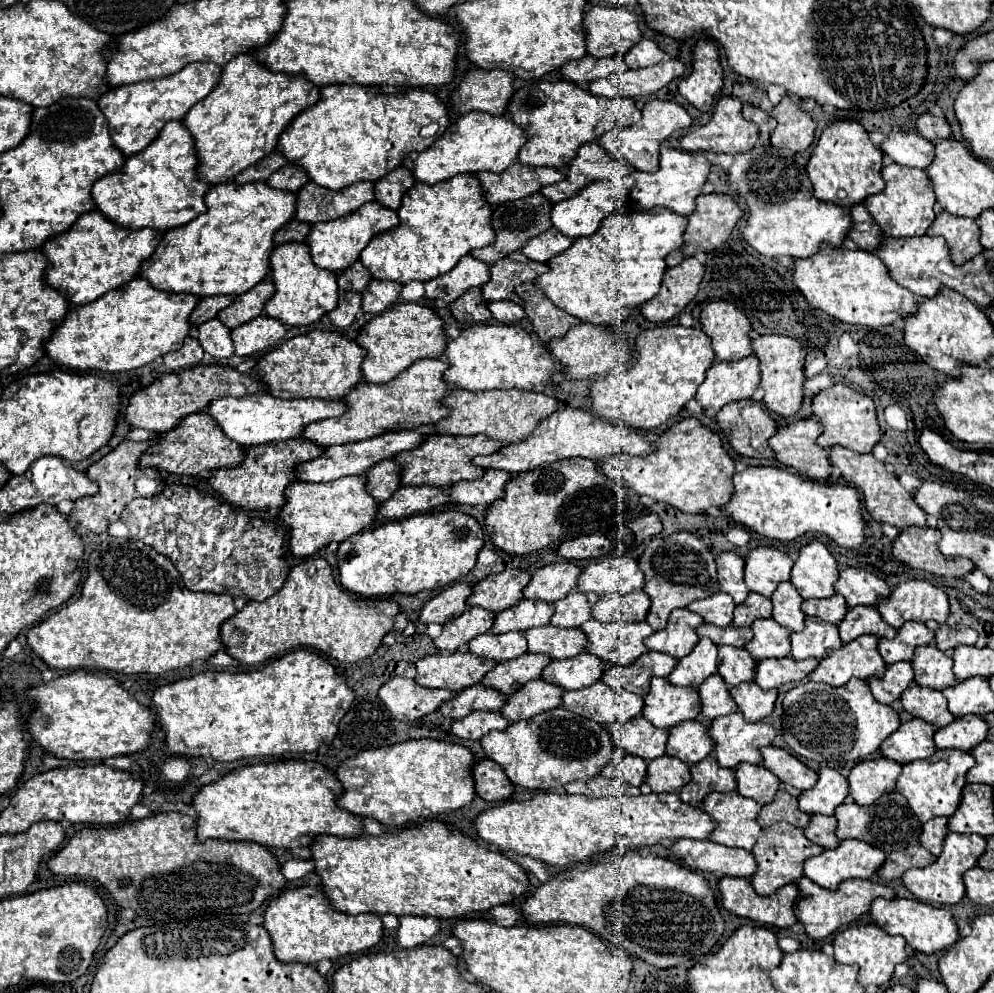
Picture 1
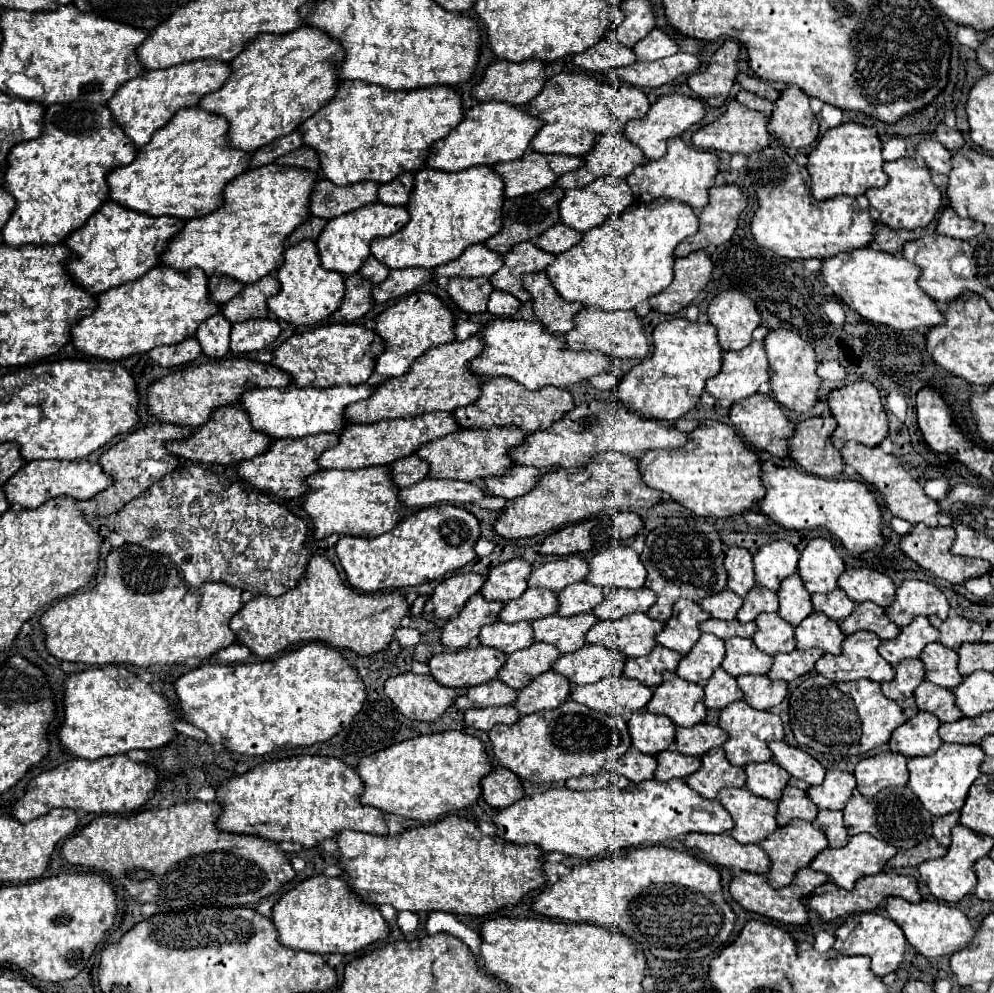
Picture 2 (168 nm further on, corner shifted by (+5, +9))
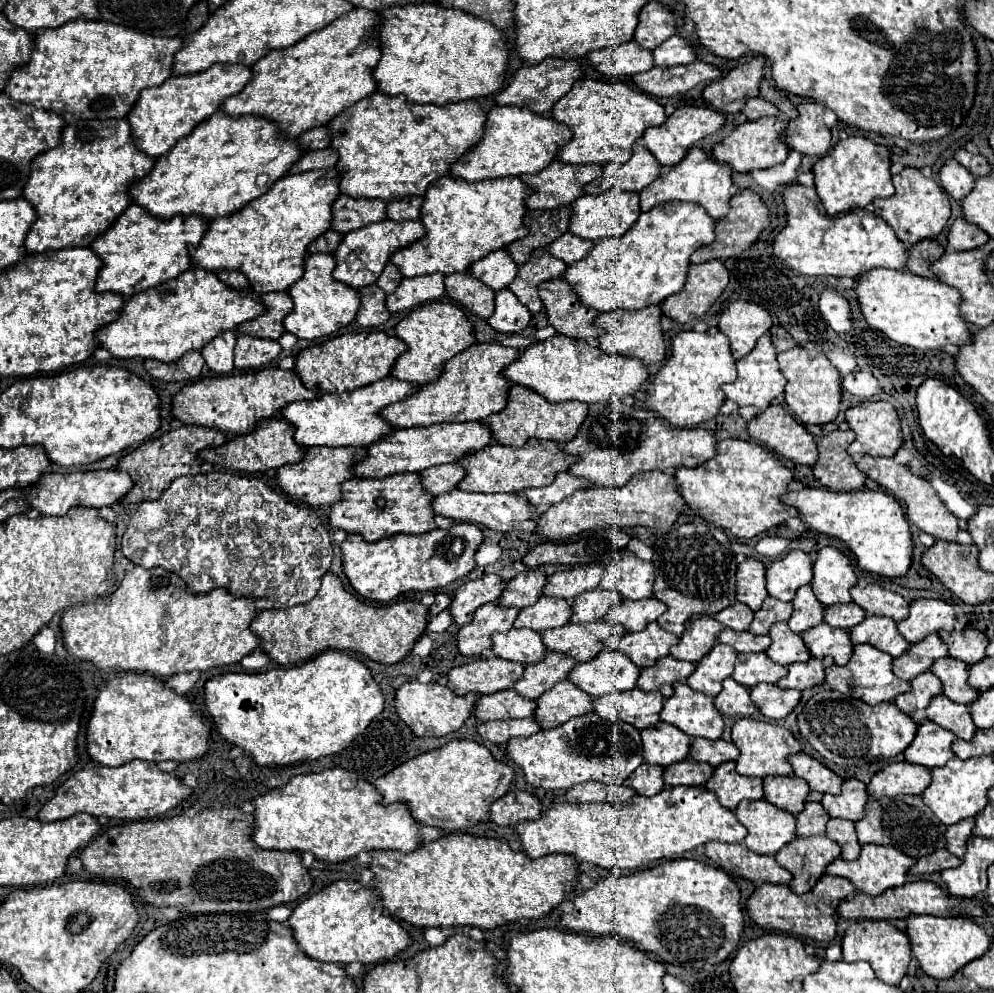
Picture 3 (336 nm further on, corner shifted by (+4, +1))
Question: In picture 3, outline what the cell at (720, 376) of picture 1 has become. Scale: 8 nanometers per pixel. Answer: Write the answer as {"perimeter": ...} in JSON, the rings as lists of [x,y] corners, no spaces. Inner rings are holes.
{"perimeter":[[[766,333],[764,337],[760,337],[760,341],[756,343],[756,347],[746,355],[742,357],[738,363],[738,379],[730,385],[722,385],[722,391],[726,393],[726,399],[730,401],[736,401],[740,407],[746,407],[746,405],[754,405],[758,409],[766,409],[774,397],[782,395],[784,393],[784,375],[780,373],[778,369],[778,361],[776,361],[776,349],[772,345],[772,339],[770,335]]]}

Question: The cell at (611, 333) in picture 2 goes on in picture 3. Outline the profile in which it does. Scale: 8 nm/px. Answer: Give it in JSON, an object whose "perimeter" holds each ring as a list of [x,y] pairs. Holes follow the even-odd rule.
{"perimeter":[[[650,305],[644,309],[636,311],[610,311],[610,313],[600,313],[596,319],[596,325],[604,329],[604,335],[598,337],[600,349],[616,355],[626,355],[626,357],[636,357],[644,361],[646,365],[654,365],[664,361],[666,357],[666,343],[664,343],[664,333],[660,325],[662,317],[662,305]]]}

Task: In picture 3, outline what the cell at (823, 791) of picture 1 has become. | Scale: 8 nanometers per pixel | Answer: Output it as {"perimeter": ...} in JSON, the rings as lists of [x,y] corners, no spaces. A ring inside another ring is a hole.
{"perimeter":[[[848,779],[842,785],[840,795],[824,795],[822,805],[830,817],[860,821],[864,817],[864,807],[868,801],[866,785],[858,779]]]}

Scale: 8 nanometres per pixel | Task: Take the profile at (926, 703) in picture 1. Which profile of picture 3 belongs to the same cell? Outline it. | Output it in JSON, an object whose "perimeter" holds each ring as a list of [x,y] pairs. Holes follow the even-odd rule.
{"perimeter":[[[938,695],[926,709],[928,719],[938,723],[940,727],[956,733],[964,741],[972,741],[976,733],[976,725],[970,717],[970,709],[966,705],[950,701],[946,695]]]}

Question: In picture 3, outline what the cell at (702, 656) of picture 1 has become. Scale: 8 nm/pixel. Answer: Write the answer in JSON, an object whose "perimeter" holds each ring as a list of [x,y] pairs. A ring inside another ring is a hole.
{"perimeter":[[[716,645],[700,663],[696,663],[696,671],[686,683],[694,691],[716,697],[722,691],[722,681],[732,675],[734,661],[736,651],[730,645]]]}

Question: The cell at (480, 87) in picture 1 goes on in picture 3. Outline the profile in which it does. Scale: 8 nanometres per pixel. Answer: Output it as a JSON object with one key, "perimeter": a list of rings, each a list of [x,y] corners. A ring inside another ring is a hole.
{"perimeter":[[[544,59],[538,65],[530,65],[530,67],[522,67],[514,73],[512,81],[508,83],[508,87],[504,91],[500,91],[496,95],[496,103],[498,105],[514,105],[514,107],[526,107],[534,113],[548,113],[552,109],[552,105],[564,97],[572,85],[582,77],[582,65],[578,59]]]}

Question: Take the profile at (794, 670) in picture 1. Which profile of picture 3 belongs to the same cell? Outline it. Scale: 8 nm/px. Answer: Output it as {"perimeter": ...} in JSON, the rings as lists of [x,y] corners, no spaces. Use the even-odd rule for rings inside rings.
{"perimeter":[[[812,657],[806,663],[792,663],[788,667],[788,675],[782,677],[776,685],[784,689],[804,691],[804,689],[824,683],[824,669],[826,669],[826,663],[816,657]]]}

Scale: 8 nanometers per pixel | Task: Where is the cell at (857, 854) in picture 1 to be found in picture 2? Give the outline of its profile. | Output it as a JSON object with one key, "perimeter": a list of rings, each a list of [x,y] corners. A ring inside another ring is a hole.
{"perimeter":[[[853,835],[849,837],[849,845],[845,847],[839,847],[839,849],[831,849],[827,847],[823,853],[819,853],[809,869],[815,869],[815,871],[821,871],[829,877],[829,881],[833,881],[835,885],[843,887],[843,889],[853,889],[853,883],[863,877],[863,875],[875,875],[883,869],[883,865],[895,855],[895,847],[893,845],[887,845],[871,835]]]}

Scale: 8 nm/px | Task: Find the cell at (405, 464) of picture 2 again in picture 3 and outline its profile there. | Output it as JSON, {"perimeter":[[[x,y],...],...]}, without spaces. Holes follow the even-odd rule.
{"perimeter":[[[452,463],[452,465],[440,465],[440,467],[426,469],[424,473],[420,473],[420,477],[428,493],[440,495],[452,489],[458,489],[458,483],[466,477],[466,471],[460,463]]]}

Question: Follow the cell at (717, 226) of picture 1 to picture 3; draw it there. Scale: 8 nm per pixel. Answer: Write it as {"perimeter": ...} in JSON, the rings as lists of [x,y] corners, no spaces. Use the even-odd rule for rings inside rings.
{"perimeter":[[[744,189],[738,195],[732,197],[730,201],[730,217],[728,219],[720,219],[716,221],[716,241],[710,245],[700,247],[694,255],[692,255],[692,263],[704,263],[704,261],[712,261],[712,259],[728,259],[728,257],[736,257],[740,255],[744,249],[752,247],[758,239],[758,235],[770,225],[770,211],[764,205],[764,201],[760,199],[760,195],[752,189]]]}

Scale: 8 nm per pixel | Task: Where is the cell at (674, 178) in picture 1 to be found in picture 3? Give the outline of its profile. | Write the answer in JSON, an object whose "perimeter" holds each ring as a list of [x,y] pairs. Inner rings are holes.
{"perimeter":[[[692,147],[688,155],[674,167],[670,167],[662,177],[658,177],[652,185],[648,185],[640,193],[642,211],[648,211],[660,203],[668,201],[694,201],[706,209],[706,213],[714,219],[722,219],[730,209],[730,187],[732,187],[732,169],[724,163],[714,161],[702,147]]]}

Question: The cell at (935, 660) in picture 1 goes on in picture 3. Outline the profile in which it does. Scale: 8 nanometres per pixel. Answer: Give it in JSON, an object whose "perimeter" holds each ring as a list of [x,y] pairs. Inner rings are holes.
{"perimeter":[[[944,657],[938,659],[930,671],[942,681],[944,695],[948,699],[962,705],[970,705],[978,697],[978,691],[968,685],[968,665],[964,665],[964,661]]]}

